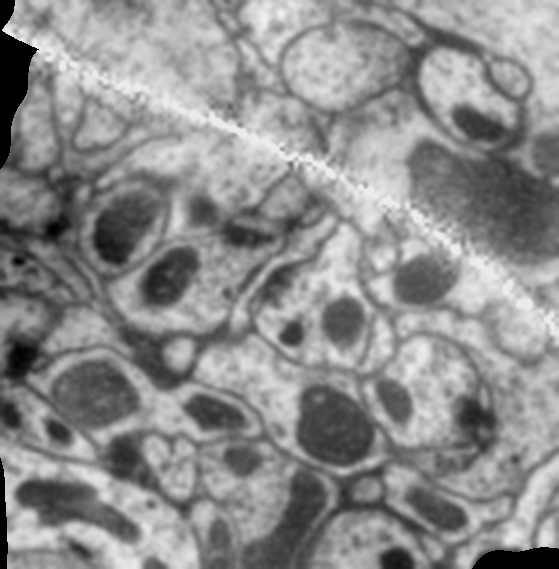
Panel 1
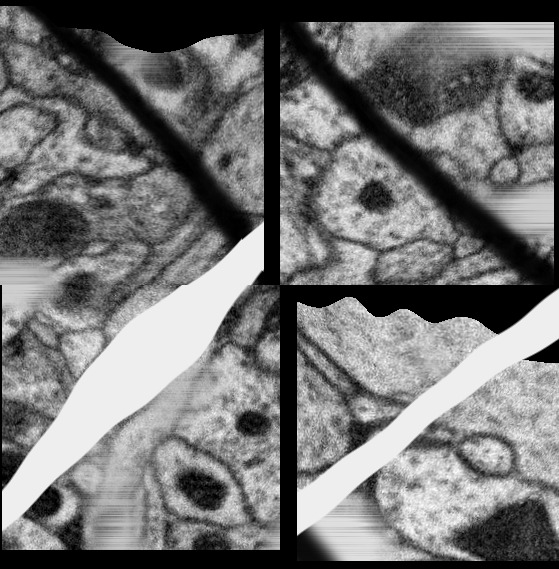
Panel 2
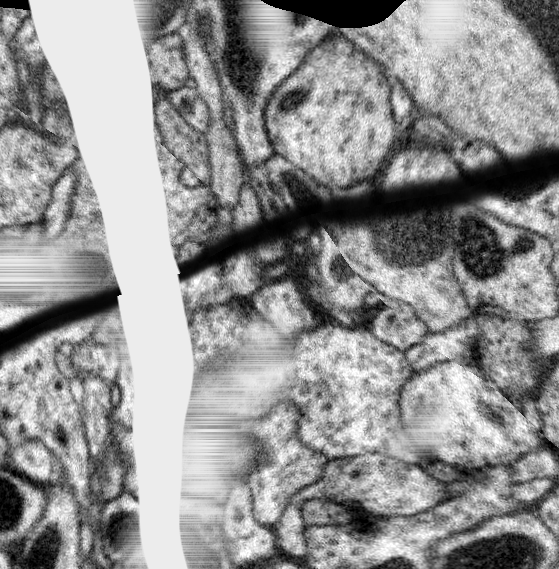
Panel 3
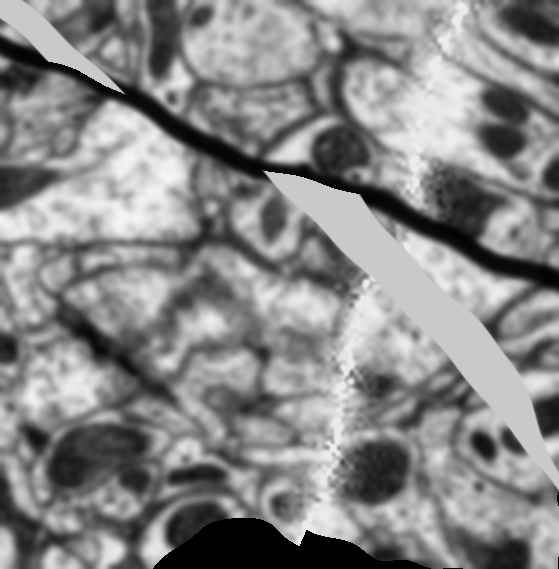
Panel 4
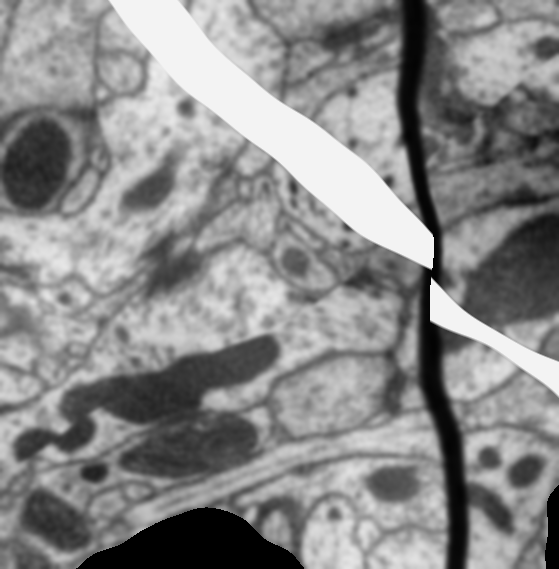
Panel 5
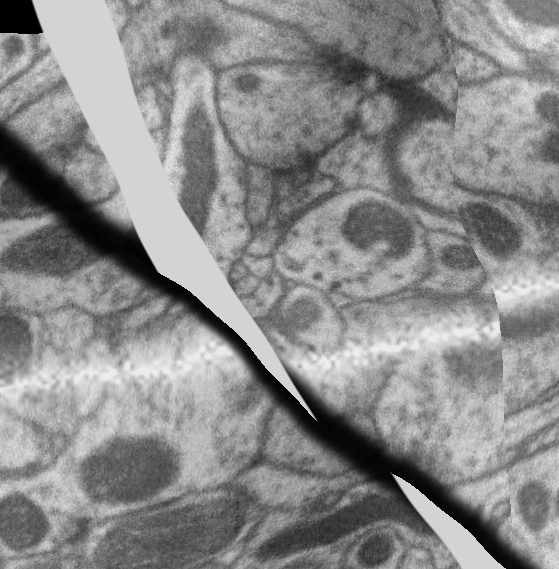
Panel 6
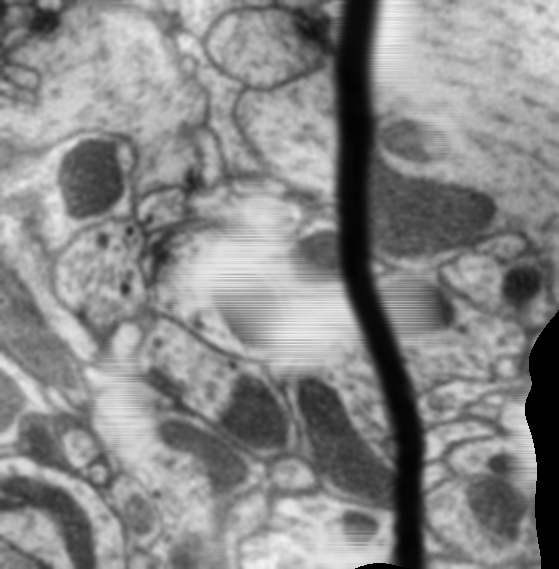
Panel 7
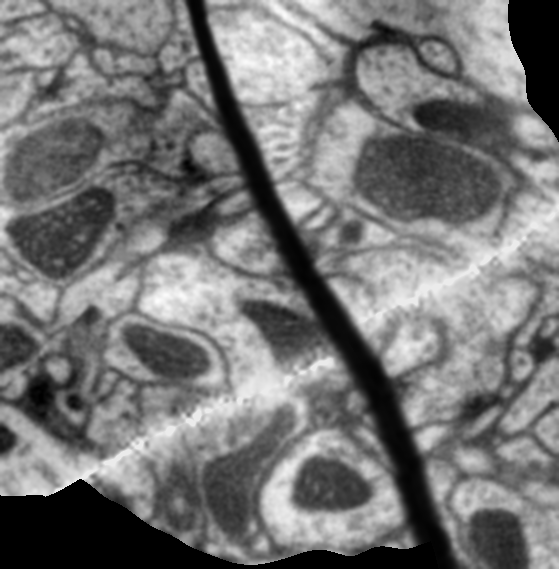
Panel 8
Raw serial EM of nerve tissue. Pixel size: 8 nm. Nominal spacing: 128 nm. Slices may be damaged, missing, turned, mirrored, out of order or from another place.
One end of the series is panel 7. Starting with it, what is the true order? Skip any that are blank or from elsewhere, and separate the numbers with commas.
7, 1, 8, 2, 3, 4, 6, 5

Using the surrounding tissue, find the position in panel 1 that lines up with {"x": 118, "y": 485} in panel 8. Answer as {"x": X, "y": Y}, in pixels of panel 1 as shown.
{"x": 166, "y": 564}

